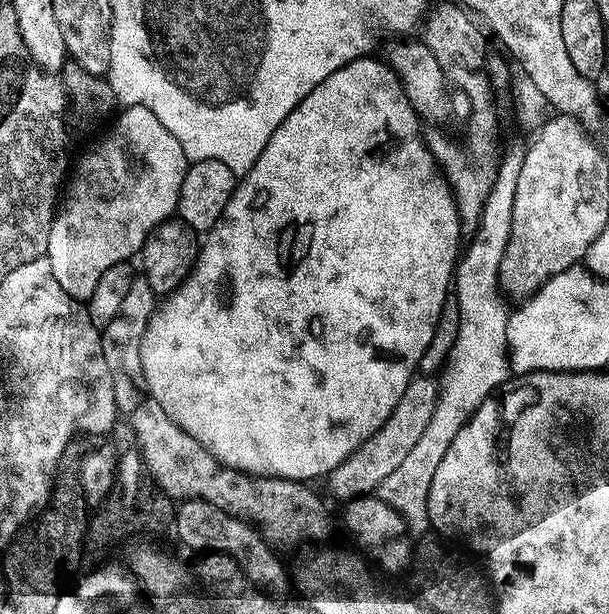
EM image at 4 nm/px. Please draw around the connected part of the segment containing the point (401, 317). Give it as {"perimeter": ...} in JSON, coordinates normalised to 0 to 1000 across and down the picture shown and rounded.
{"perimeter":[[[588,93],[575,104],[555,111],[555,117],[542,117],[542,124],[535,124],[535,130],[529,130],[529,137],[522,137],[522,143],[509,148],[494,163],[493,173],[483,176],[483,182],[476,182],[476,189],[470,189],[470,195],[463,195],[463,202],[456,202],[450,221],[443,221],[437,241],[430,241],[430,254],[424,254],[424,261],[417,261],[411,275],[389,295],[384,313],[378,319],[361,357],[348,366],[346,375],[333,383],[314,446],[296,461],[291,472],[274,480],[250,507],[250,520],[243,523],[240,541],[230,550],[230,604],[236,607],[235,627],[240,630],[243,643],[263,660],[266,671],[273,671],[273,678],[279,678],[279,684],[286,684],[286,691],[292,691],[292,697],[299,697],[299,704],[305,704],[319,717],[325,717],[325,723],[332,723],[332,730],[338,730],[345,736],[345,743],[351,743],[366,759],[376,759],[381,765],[396,765],[401,772],[424,772],[430,779],[475,779],[484,785],[506,788],[514,783],[511,779],[530,780],[544,765],[555,762],[555,756],[562,756],[562,749],[573,746],[637,682],[647,664],[657,656],[657,647],[663,643],[670,627],[680,621],[680,611],[685,607],[685,604],[681,606],[683,590],[695,586],[696,575],[701,573],[703,562],[709,557],[709,536],[716,531],[716,516],[721,515],[722,503],[729,498],[729,484],[734,479],[737,484],[739,467],[745,459],[745,425],[752,417],[752,401],[749,407],[742,393],[749,388],[752,349],[745,340],[741,305],[737,298],[736,303],[729,298],[727,287],[731,288],[731,285],[727,282],[716,283],[719,265],[703,244],[693,223],[693,207],[688,205],[691,200],[686,197],[686,187],[670,166],[670,158],[663,153],[657,135],[650,132],[649,125],[640,124],[640,116],[629,99],[621,101],[617,96],[604,93]]]}

